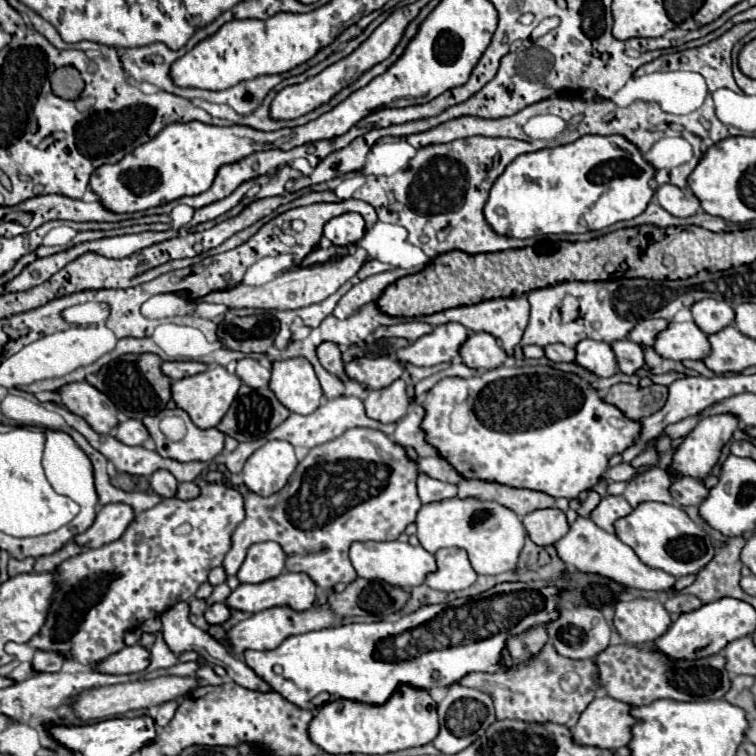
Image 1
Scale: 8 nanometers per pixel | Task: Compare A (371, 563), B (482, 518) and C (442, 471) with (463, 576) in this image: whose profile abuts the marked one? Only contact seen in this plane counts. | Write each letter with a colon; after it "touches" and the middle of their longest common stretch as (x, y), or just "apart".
A: touches (432, 572)
B: touches (465, 553)
C: apart

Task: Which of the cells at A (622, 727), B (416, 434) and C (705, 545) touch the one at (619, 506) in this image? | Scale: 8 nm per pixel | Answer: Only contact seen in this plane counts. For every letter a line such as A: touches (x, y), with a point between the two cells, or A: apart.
A: apart
B: apart
C: touches (621, 518)

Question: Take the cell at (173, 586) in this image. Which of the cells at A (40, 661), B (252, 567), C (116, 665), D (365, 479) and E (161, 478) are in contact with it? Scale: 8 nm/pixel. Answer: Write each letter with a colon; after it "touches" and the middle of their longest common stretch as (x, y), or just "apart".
A: touches (52, 651)
B: apart
C: touches (110, 655)
D: touches (234, 531)
E: touches (169, 498)

